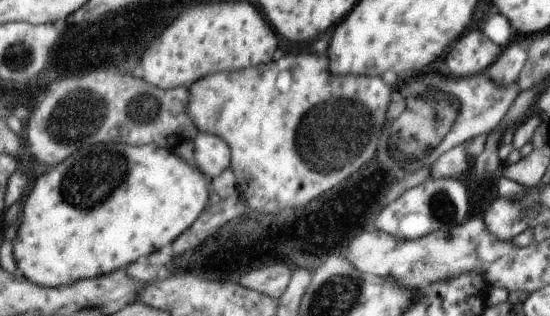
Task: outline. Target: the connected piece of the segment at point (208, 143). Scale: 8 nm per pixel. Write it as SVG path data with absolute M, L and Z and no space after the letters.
M197 133L193 144L195 167L212 182L230 167L230 151L222 139L210 133Z

